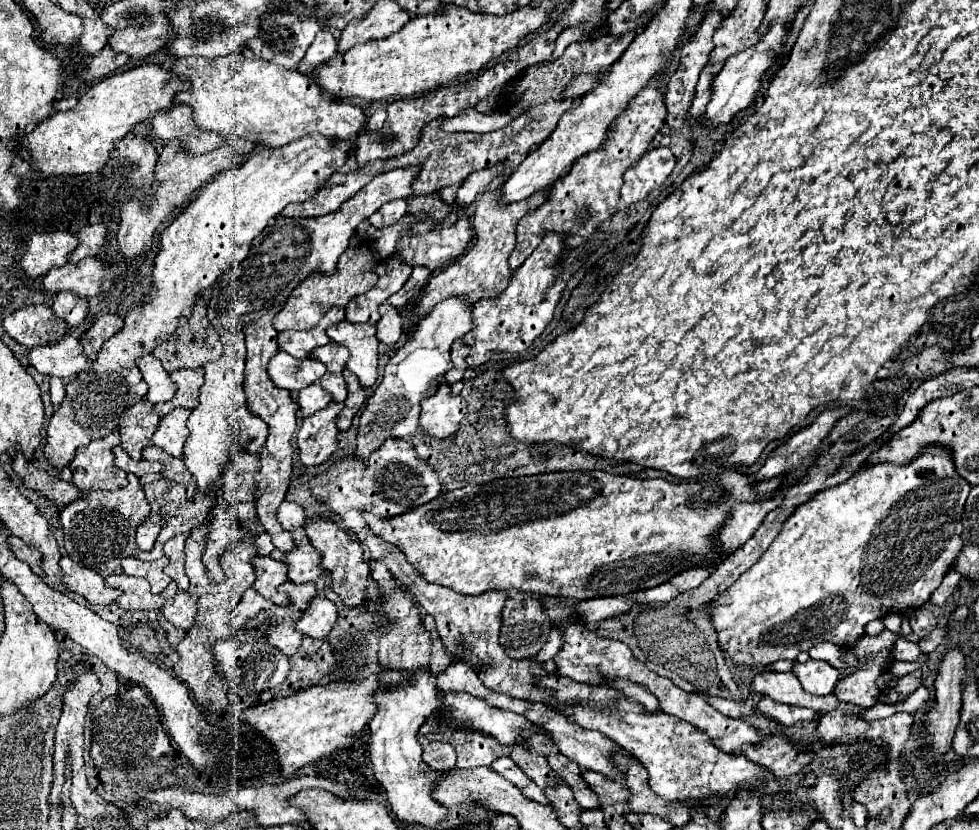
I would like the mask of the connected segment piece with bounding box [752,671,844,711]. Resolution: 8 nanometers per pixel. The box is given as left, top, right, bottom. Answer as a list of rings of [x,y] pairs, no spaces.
[[[764,671],[754,677],[752,691],[772,697],[778,703],[786,705],[798,705],[798,707],[810,707],[814,711],[832,711],[844,705],[838,703],[834,695],[810,695],[802,689],[798,677],[794,673],[776,673],[776,671]]]

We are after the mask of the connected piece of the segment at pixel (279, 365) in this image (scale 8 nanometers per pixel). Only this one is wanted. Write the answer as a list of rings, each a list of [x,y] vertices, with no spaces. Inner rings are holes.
[[[280,351],[276,357],[272,357],[272,363],[268,365],[268,375],[272,383],[286,391],[300,391],[316,383],[324,373],[324,363],[310,357],[298,359],[288,355],[286,351]]]

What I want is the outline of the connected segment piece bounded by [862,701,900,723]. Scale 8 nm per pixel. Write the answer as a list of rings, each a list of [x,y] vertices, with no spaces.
[[[876,701],[876,705],[874,707],[870,707],[870,709],[866,709],[866,711],[862,711],[862,715],[864,715],[864,719],[866,721],[878,721],[878,719],[884,719],[884,717],[890,717],[890,715],[894,715],[894,713],[898,713],[900,711],[900,707],[898,707],[898,703],[882,703],[882,701]]]

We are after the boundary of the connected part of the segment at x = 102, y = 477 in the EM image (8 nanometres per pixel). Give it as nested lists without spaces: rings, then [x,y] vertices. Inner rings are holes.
[[[120,431],[92,441],[76,451],[72,461],[72,483],[88,493],[92,489],[116,489],[126,485],[126,471],[114,465],[112,449],[120,445]]]

